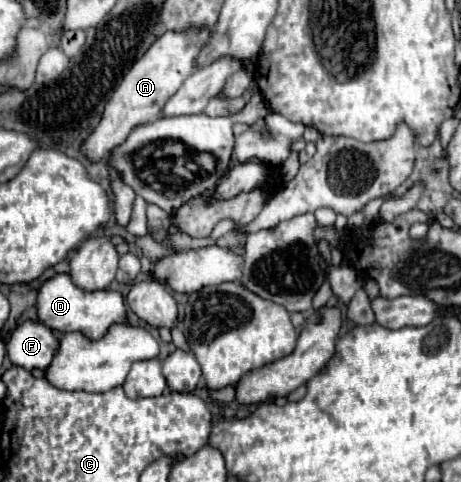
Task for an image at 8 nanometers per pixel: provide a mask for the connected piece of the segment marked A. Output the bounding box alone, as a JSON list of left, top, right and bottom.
[80,29,210,163]

